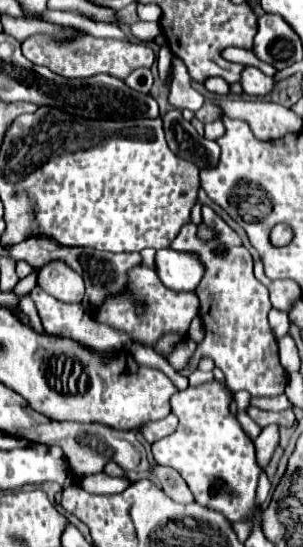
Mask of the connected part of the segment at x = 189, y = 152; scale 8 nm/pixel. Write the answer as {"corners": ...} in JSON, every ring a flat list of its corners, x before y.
{"corners":[[172,109,162,115,164,133,168,147,184,161,194,163,198,169,210,169,220,159,220,145,216,141,208,141,198,137,196,129,190,121,182,119,180,109]]}

